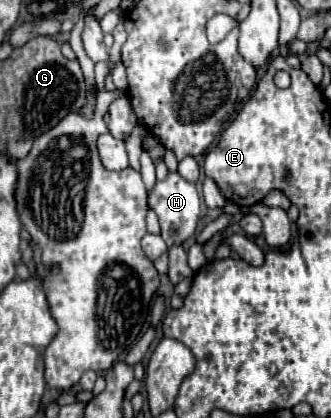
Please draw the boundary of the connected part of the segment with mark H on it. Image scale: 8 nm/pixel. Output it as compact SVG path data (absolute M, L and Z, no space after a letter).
M169 171L169 175L163 181L155 183L155 187L149 191L149 207L159 217L161 237L167 243L167 247L179 245L195 233L197 219L199 219L199 205L201 205L201 201L199 201L199 191L197 191L195 183L183 179L177 171Z

